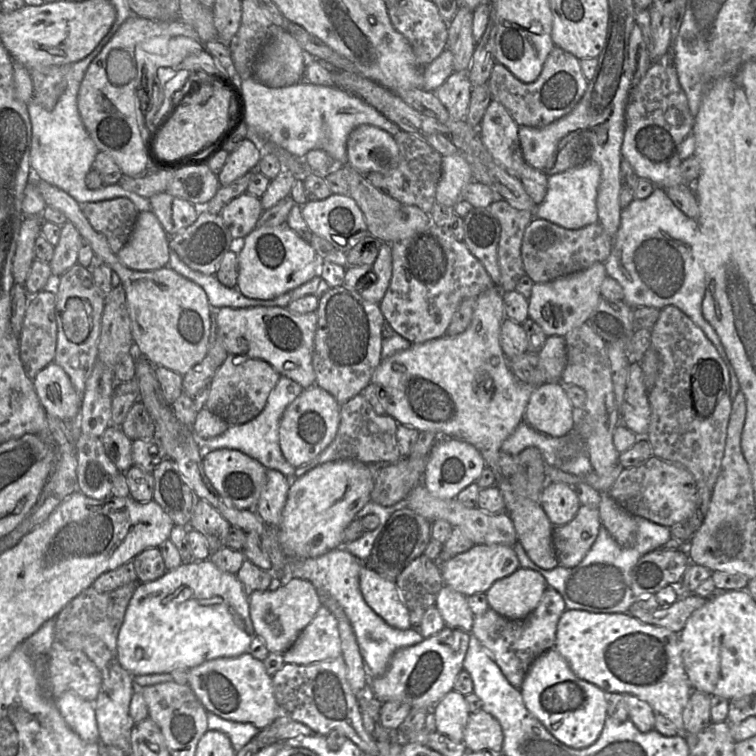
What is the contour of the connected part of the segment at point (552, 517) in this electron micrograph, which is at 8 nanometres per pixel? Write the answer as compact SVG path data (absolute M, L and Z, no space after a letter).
M547 482L538 502L554 527L569 523L581 505L574 487L561 482Z

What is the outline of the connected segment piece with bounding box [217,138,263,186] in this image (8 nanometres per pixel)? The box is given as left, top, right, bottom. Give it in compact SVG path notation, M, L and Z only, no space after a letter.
M250 139L229 153L222 170L217 174L220 186L227 186L248 171L257 171L263 153Z

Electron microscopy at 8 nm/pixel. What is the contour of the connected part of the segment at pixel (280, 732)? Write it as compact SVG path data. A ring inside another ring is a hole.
M276 718L276 720L266 728L259 730L251 741L258 745L261 750L276 742L282 742L289 738L295 738L299 735L310 736L315 732L300 722L293 721L289 718Z

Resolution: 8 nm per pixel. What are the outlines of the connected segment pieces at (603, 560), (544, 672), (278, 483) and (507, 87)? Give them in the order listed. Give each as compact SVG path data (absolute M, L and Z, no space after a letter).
M636 517L637 540L633 547L620 547L609 532L601 525L598 536L583 560L573 568L557 566L544 570L534 564L523 546L516 542L514 552L519 568L532 569L541 574L547 586L555 589L563 598L566 609L584 610L596 613L627 613L635 598L631 589L631 571L637 561L645 554L660 549L671 536L670 528L648 519Z
M555 649L538 656L520 688L526 708L558 741L573 749L587 748L599 738L607 714L608 695L599 687L578 678Z
M267 469L266 483L261 491L255 511L269 526L278 527L286 503L291 478L280 471Z
M556 46L533 83L520 81L500 63L494 65L488 81L492 100L500 102L519 126L529 127L544 127L570 113L582 99L588 84L589 81L581 70L580 60Z

